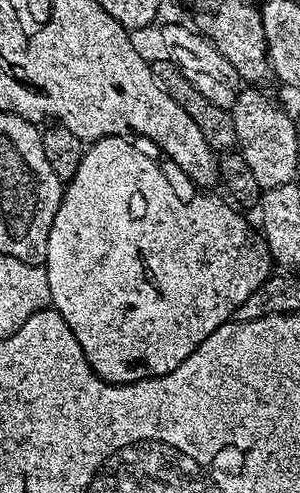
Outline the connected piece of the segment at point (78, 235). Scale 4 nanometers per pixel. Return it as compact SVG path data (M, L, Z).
M104 136L98 138L97 141L90 143L83 151L83 159L77 168L77 172L70 178L63 188L63 202L57 208L57 216L53 216L53 228L49 228L49 248L47 249L47 275L49 276L49 292L51 293L51 306L65 320L65 324L69 324L69 328L73 332L73 336L77 336L77 344L81 344L81 352L85 356L85 360L89 360L89 364L93 368L93 372L97 376L101 376L105 382L136 382L137 380L145 380L146 378L156 378L157 376L165 376L169 372L173 372L173 368L177 368L184 362L192 352L196 350L205 340L209 340L209 336L213 336L213 332L217 332L217 328L221 328L226 322L232 321L235 317L235 310L241 308L241 304L245 304L245 299L253 296L253 292L257 292L257 288L261 288L261 284L265 284L265 280L270 278L273 273L273 259L267 240L262 233L257 232L234 210L236 207L230 201L222 202L217 195L211 194L215 192L199 192L196 198L191 198L188 202L182 202L179 199L179 194L175 191L173 183L167 179L167 174L146 154L143 150L138 150L131 142L126 142L128 139L123 136Z

